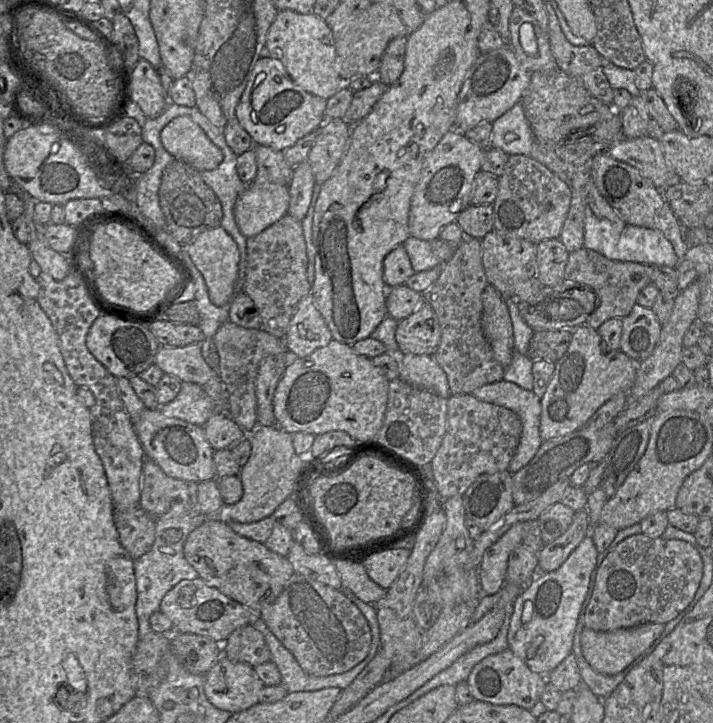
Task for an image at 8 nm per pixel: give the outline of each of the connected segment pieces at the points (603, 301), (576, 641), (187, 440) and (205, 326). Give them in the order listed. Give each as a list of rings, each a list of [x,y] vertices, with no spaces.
[[[582,247],[569,254],[564,280],[588,285],[597,292],[600,303],[585,324],[596,330],[605,321],[611,318],[622,319],[630,313],[640,291],[651,283],[651,268],[647,264],[611,260],[594,250]]]
[[[581,608],[577,625],[573,636],[572,654],[575,656],[581,684],[585,685],[594,695],[600,699],[609,697],[613,691],[623,682],[627,673],[619,672],[615,675],[602,675],[595,671],[585,660],[581,650],[580,635],[584,627],[584,612]]]
[[[159,407],[143,409],[139,415],[132,418],[132,425],[145,457],[154,462],[166,476],[196,483],[217,478],[213,463],[214,449],[206,439],[203,426],[166,417]]]
[[[184,261],[189,268],[193,282],[189,286],[194,286],[195,299],[200,314],[198,327],[202,331],[204,338],[213,338],[219,327],[228,320],[230,303],[217,306],[209,299],[208,289],[202,274],[196,269],[192,261]]]

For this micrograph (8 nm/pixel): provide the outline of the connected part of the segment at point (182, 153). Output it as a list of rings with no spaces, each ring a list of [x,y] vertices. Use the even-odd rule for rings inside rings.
[[[178,116],[160,132],[164,149],[175,159],[198,171],[214,170],[223,160],[223,152],[189,116]]]

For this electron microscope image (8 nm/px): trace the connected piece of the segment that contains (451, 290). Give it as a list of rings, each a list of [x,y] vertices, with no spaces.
[[[466,237],[453,256],[442,264],[438,279],[423,294],[439,320],[441,339],[435,360],[446,373],[450,393],[471,394],[475,389],[503,380],[504,367],[495,359],[482,329],[482,293],[488,285],[482,264],[481,239]]]

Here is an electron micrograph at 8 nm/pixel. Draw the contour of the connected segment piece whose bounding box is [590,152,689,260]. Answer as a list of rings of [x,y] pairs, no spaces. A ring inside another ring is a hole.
[[[607,152],[595,155],[590,161],[591,177],[600,194],[607,200],[622,221],[661,231],[673,245],[677,257],[682,260],[689,250],[683,235],[683,228],[671,207],[664,199],[662,190],[651,180],[644,178],[633,166],[613,159]]]

